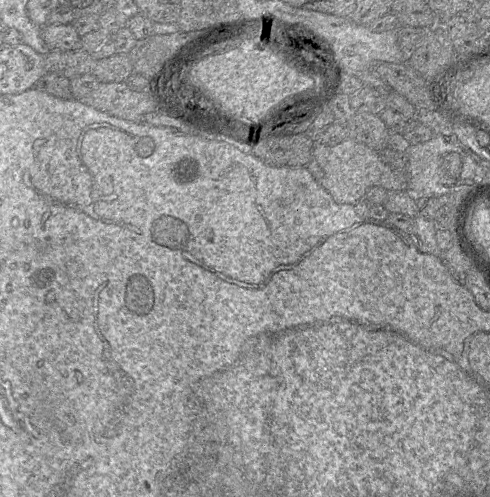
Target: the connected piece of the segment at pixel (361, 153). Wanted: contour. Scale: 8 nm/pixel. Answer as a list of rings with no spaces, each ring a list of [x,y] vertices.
[[[350,137],[335,146],[315,142],[307,168],[314,179],[339,204],[355,205],[365,197],[367,190],[373,186],[383,187],[387,191],[407,190],[404,171],[392,168],[381,160],[378,151]]]

